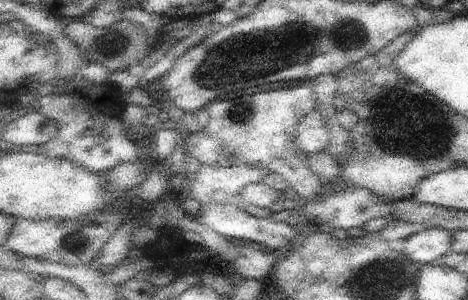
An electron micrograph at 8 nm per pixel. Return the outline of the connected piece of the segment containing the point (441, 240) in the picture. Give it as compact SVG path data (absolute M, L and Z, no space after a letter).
M433 227L407 237L401 252L409 260L424 266L443 258L451 248L452 234L445 229Z

